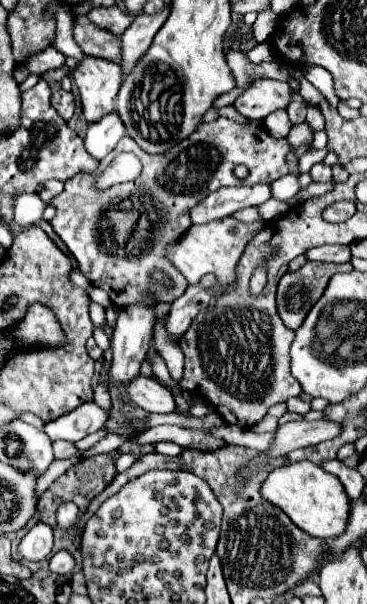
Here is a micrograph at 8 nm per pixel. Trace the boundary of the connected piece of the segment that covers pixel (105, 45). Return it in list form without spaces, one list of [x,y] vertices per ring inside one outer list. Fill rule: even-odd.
[[[76,17],[74,37],[86,55],[114,61],[114,63],[122,65],[122,61],[120,61],[120,55],[122,55],[120,53],[120,49],[122,49],[120,37],[116,37],[114,33],[110,33],[106,29],[100,29],[88,17]]]

